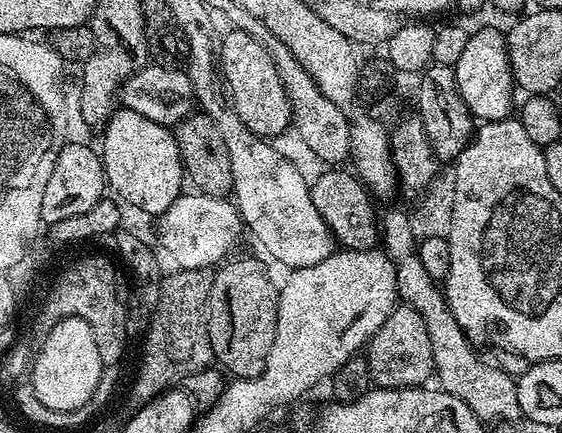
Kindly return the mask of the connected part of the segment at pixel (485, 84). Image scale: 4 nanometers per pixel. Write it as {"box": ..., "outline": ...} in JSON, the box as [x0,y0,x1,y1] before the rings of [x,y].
{"box":[454,26,516,123],"outline":[[[486,26],[475,34],[473,31],[466,39],[464,52],[460,52],[460,60],[456,60],[454,75],[464,104],[468,104],[470,113],[479,123],[511,117],[516,106],[514,73],[510,71],[506,36],[501,29],[498,31]]]}

